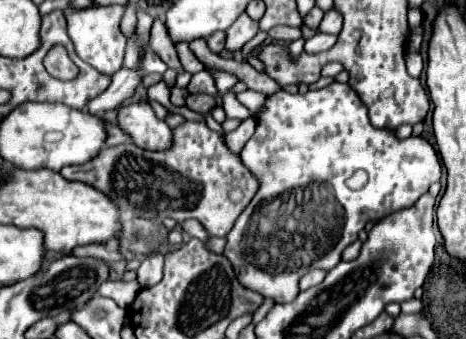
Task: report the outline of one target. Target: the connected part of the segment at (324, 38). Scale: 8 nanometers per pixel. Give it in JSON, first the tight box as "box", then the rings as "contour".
{"box":[305,34,337,54],"contour":[[[315,34],[313,38],[309,38],[305,42],[305,52],[315,54],[315,52],[329,50],[329,48],[333,48],[335,42],[337,42],[337,36],[333,36],[333,34]]]}

